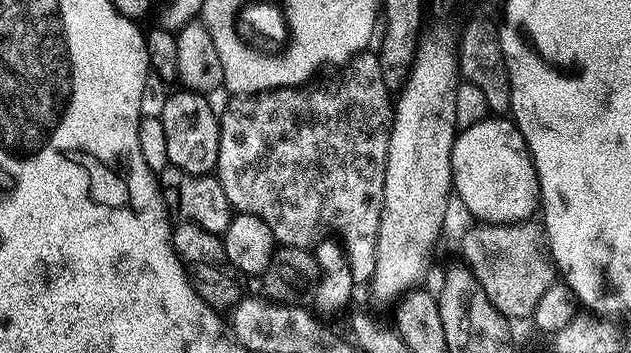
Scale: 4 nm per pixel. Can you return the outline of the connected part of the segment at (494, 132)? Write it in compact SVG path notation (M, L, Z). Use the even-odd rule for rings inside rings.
M486 118L475 122L475 126L460 129L451 150L451 170L456 199L461 199L462 206L471 215L477 216L473 218L478 221L486 224L520 224L522 220L530 219L534 215L532 212L540 209L541 187L533 155L512 119Z

